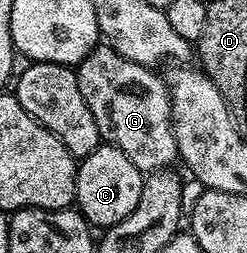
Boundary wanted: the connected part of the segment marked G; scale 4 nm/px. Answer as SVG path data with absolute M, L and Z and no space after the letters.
M99 45L94 48L84 61L77 64L78 84L85 103L96 120L96 129L102 134L102 143L120 149L136 169L143 173L164 171L171 166L170 162L178 159L178 146L174 136L174 122L170 108L170 89L154 76L155 72L148 67L142 67L136 61L128 61L128 57L120 57L112 48Z

